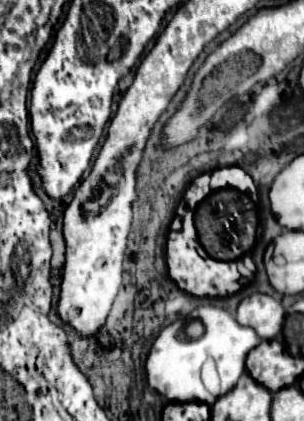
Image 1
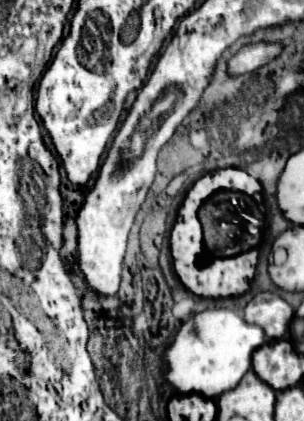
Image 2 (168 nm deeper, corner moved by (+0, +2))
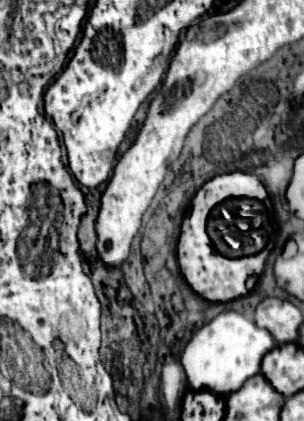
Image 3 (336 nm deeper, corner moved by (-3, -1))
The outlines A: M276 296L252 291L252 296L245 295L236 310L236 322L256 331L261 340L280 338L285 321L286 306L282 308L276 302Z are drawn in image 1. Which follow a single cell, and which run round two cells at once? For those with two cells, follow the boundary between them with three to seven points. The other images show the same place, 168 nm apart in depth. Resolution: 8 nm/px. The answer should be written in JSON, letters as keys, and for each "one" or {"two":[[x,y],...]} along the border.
{"A":"one"}

